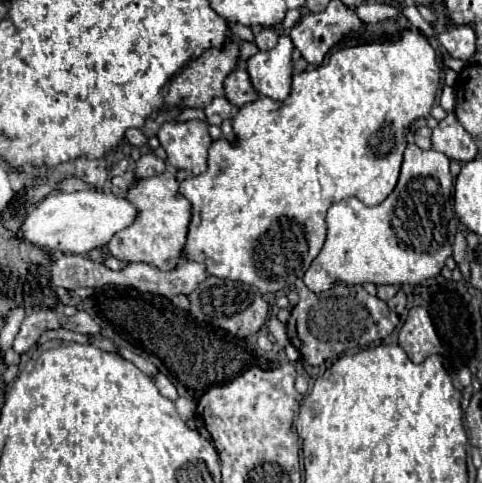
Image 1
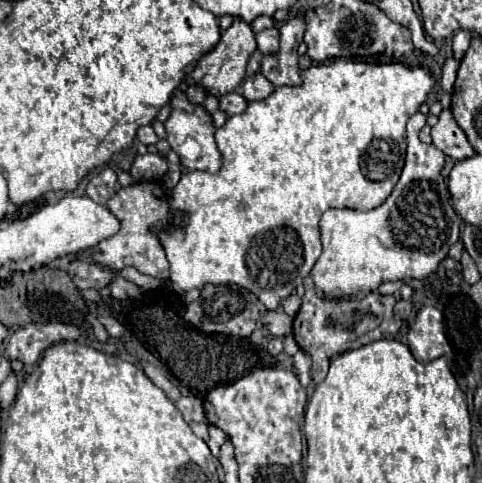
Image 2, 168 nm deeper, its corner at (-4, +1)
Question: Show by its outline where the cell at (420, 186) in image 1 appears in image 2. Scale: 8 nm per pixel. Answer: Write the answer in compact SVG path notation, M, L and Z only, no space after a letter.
M421 112L407 122L405 166L391 196L379 208L369 212L331 208L321 216L323 254L311 270L317 292L327 296L339 288L345 294L355 296L359 292L375 292L383 282L403 278L425 280L459 240L463 220L453 210L445 178L441 176L445 154L419 140L419 130L425 122L427 116Z

